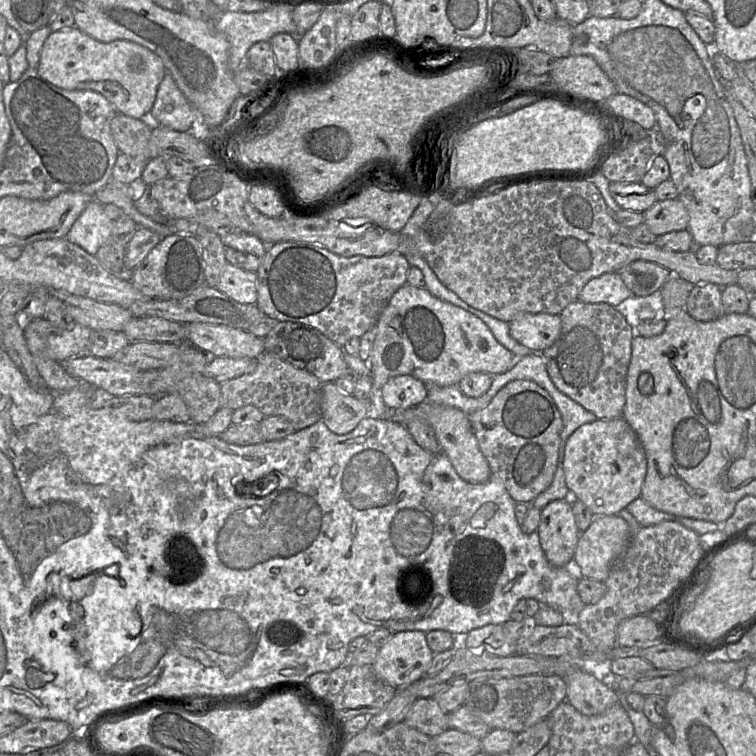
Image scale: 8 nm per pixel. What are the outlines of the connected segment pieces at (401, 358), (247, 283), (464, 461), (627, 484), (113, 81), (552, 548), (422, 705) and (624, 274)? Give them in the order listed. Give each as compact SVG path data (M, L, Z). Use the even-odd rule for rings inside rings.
M408 283L394 293L373 328L376 329L376 337L367 362L374 390L381 390L389 379L398 375L411 375L426 385L457 386L471 372L484 372L491 376L505 373L514 367L518 359L496 340L480 318L437 298L426 287L415 287Z
M230 263L224 266L216 288L237 302L243 304L257 302L256 273Z
M426 400L423 403L404 409L400 412L388 412L386 418L394 419L403 425L405 425L408 420L415 418L425 419L433 428L442 448L442 452L449 458L457 474L462 479L470 483L483 483L491 477L491 468L486 457L479 448L468 416L460 409L433 404Z
M623 417L596 419L581 425L567 439L562 466L571 494L581 500L594 516L617 515L640 496L647 472L647 457L636 432Z
M76 26L52 32L43 44L37 71L65 90L92 90L102 94L126 116L148 119L157 89L167 71L162 59L148 48L127 40L103 43Z
M554 500L541 510L537 529L540 544L549 563L563 567L574 556L581 532L572 506L566 500Z
M434 698L416 699L404 721L429 737L449 729L448 713L442 710Z
M635 260L617 273L631 291L631 296L648 296L662 288L672 273L663 266L646 260Z

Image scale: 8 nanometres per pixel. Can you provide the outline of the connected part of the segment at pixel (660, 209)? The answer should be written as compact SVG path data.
M678 199L657 200L643 212L644 224L656 235L687 229L689 215Z

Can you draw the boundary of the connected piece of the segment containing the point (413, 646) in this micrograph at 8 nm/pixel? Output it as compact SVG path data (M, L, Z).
M402 631L393 634L379 649L372 669L385 683L404 688L425 676L433 656L426 633Z

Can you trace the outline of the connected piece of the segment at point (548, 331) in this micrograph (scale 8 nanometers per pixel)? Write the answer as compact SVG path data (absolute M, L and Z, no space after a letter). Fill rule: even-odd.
M525 314L509 323L510 335L520 344L541 353L549 348L561 331L561 318L557 314Z

